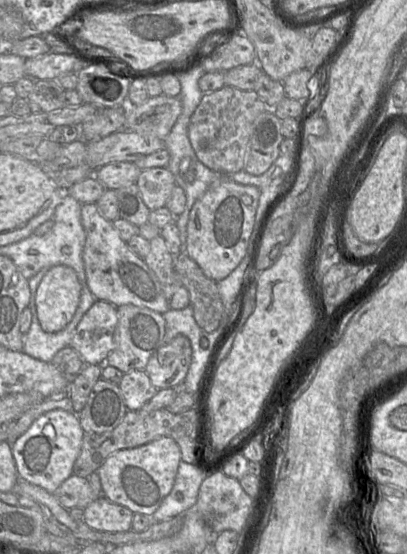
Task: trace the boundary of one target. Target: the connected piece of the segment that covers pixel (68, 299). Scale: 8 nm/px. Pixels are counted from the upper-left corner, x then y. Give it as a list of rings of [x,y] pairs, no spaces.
[[[55,265],[46,271],[35,296],[37,316],[43,331],[56,333],[70,323],[80,301],[81,289],[73,268]]]

